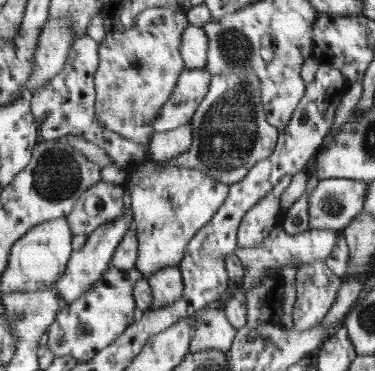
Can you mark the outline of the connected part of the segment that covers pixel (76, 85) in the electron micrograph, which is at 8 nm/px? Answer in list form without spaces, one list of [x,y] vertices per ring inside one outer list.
[[[89,34],[77,38],[70,51],[64,70],[57,74],[46,87],[36,89],[30,97],[31,113],[40,128],[42,140],[82,137],[103,148],[113,159],[113,164],[127,175],[135,173],[145,162],[151,161],[150,144],[139,144],[106,129],[96,115],[96,73],[100,66],[100,43]]]

